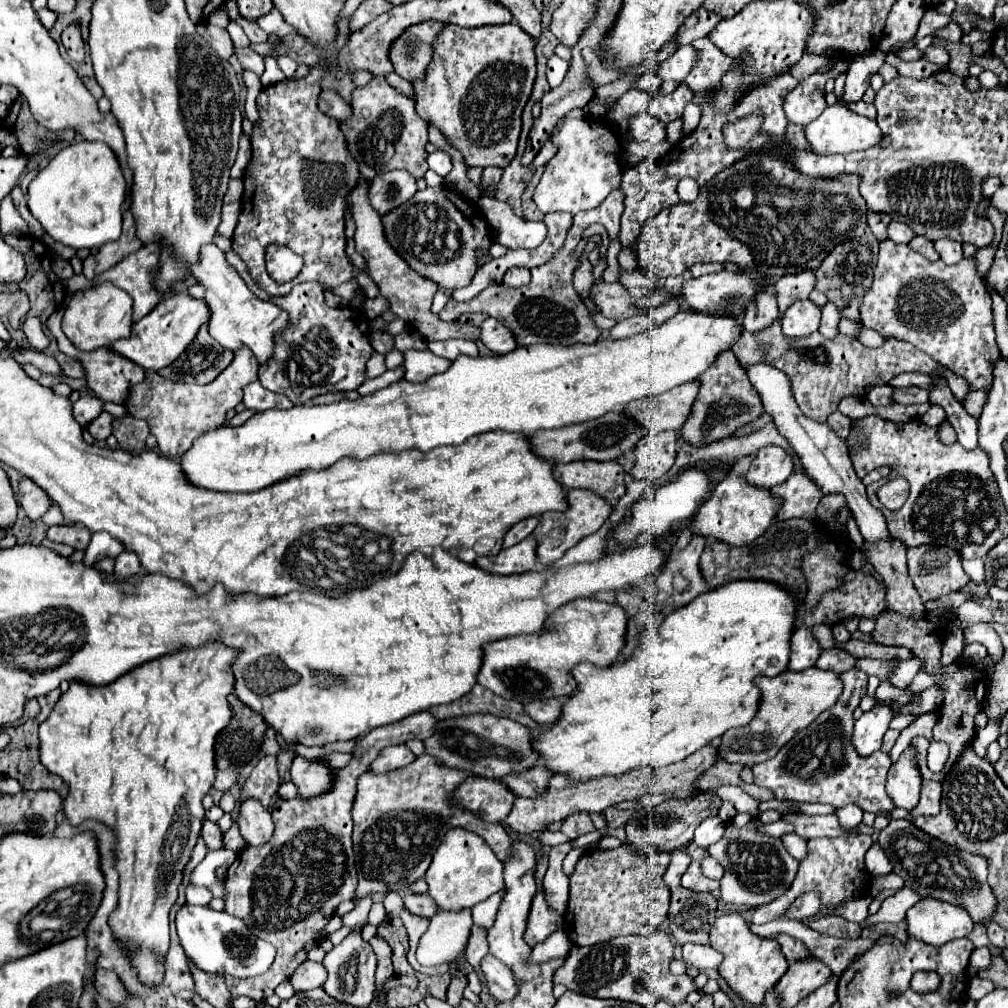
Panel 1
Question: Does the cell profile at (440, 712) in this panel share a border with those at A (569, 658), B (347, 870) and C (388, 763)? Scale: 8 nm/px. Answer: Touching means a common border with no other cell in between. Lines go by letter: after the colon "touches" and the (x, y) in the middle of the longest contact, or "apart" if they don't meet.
A: touches (499, 694)
B: touches (432, 714)
C: apart

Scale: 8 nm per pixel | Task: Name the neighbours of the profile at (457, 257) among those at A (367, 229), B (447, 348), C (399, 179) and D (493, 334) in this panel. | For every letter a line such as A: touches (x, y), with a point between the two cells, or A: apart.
A: touches (403, 258)
B: apart
C: touches (399, 205)
D: apart

